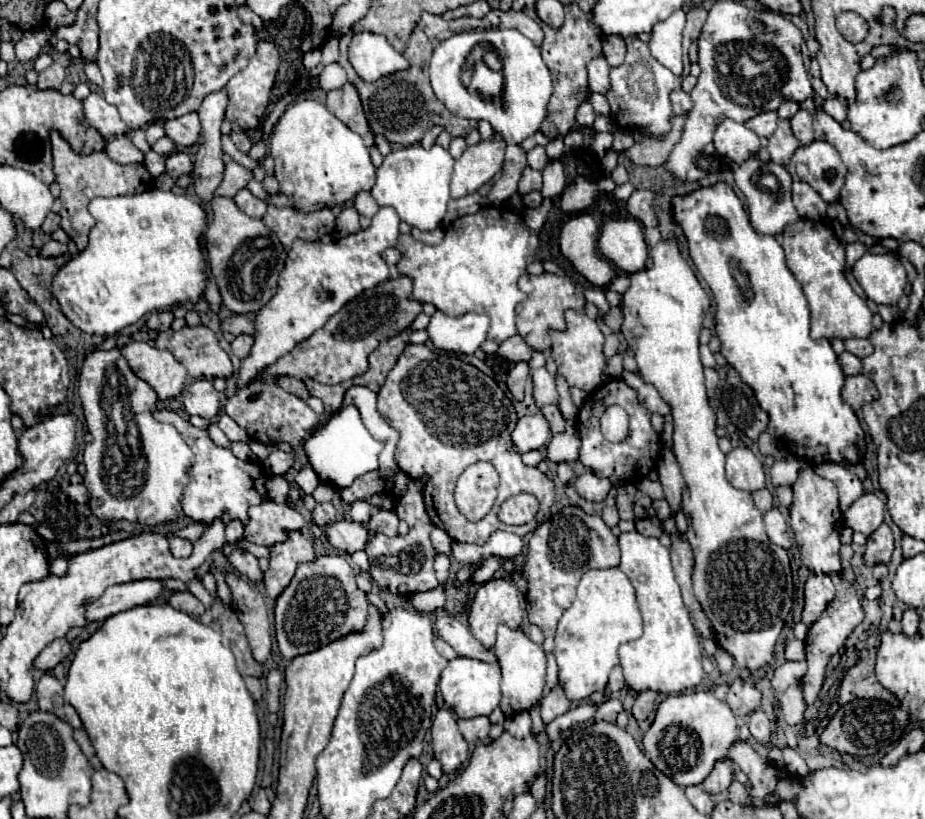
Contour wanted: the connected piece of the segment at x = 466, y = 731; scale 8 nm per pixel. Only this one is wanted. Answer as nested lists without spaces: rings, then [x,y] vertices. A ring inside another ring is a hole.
[[[476,716],[470,720],[458,718],[458,728],[462,732],[462,736],[466,738],[466,742],[476,742],[476,740],[486,740],[490,734],[490,718],[488,716]]]

